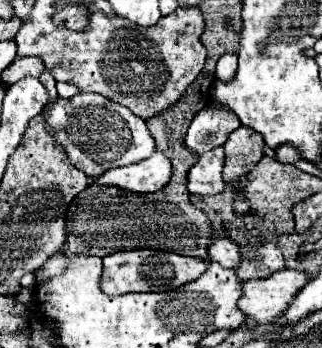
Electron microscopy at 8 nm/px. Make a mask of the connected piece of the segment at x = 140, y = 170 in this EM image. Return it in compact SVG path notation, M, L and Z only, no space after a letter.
M154 151L152 157L140 163L110 169L106 175L94 181L100 185L114 185L134 193L150 193L162 189L170 181L170 173L172 165L168 163L168 157L160 151Z

